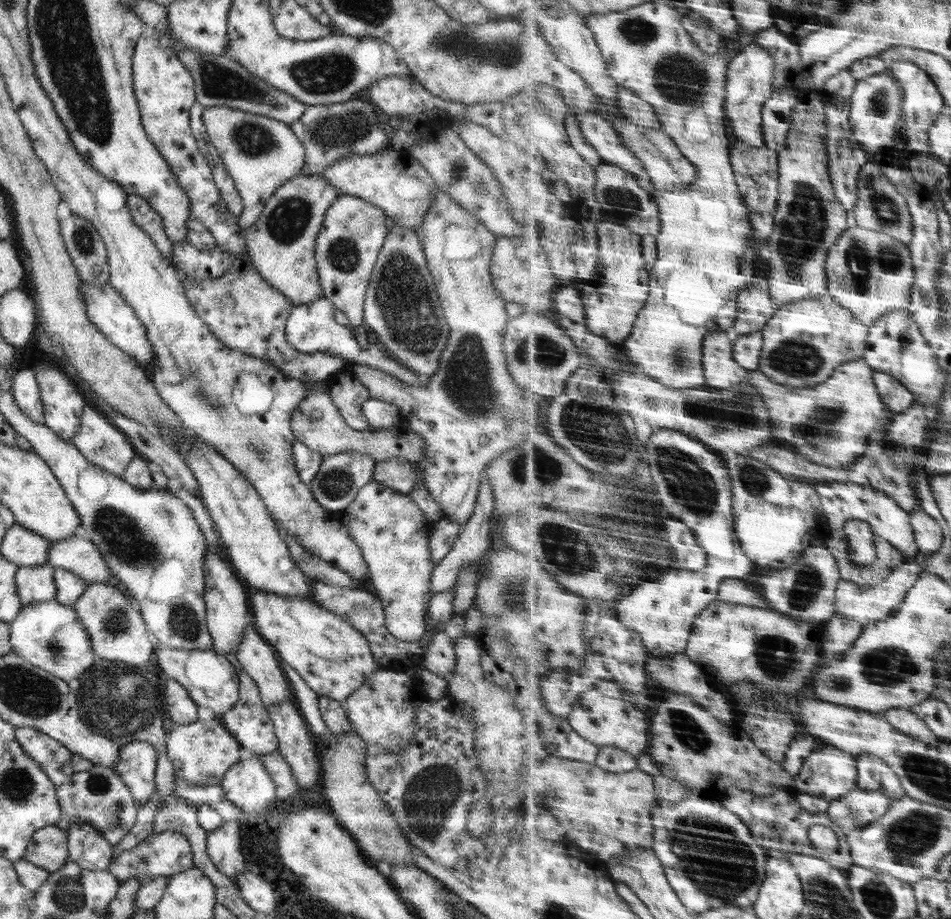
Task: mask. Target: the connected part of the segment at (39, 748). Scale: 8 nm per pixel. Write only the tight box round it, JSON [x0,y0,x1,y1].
[15,727,73,785]

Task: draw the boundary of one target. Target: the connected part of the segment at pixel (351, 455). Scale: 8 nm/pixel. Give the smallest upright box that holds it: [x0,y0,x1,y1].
[309,452,377,512]

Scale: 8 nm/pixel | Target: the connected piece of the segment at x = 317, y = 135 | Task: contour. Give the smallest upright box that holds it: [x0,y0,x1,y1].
[290,99,392,175]

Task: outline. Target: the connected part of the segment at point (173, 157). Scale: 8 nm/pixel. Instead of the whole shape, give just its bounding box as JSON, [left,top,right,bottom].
[132,37,245,259]

